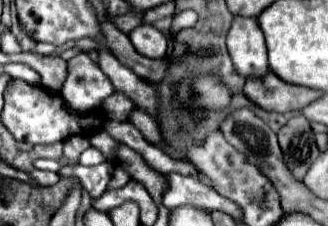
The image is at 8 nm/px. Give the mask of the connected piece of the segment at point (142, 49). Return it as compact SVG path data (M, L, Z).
M141 24L137 26L131 34L129 34L131 44L135 46L135 50L141 56L147 58L163 58L167 54L167 38L161 34L161 30L149 26L149 24Z

